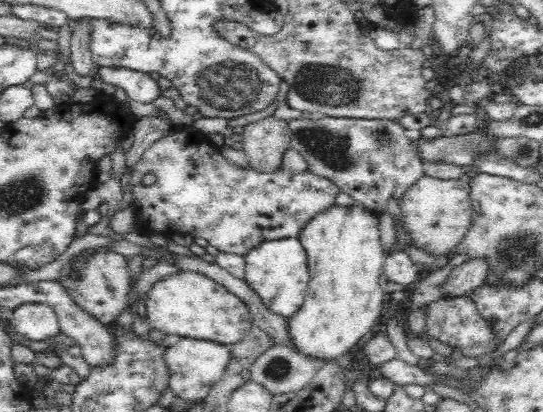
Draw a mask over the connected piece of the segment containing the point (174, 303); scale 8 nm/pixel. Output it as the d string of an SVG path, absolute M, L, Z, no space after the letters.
M179 269L153 283L146 293L145 304L149 327L181 338L207 339L231 346L243 339L253 324L249 309L239 297L209 277L192 271Z

